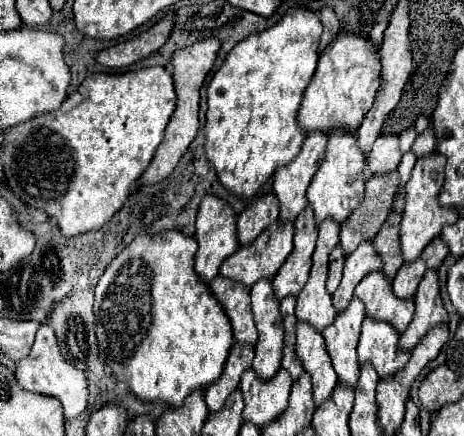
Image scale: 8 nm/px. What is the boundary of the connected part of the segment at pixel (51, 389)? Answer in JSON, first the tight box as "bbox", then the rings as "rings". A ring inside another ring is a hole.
{"bbox":[16,325,88,419],"rings":[[[40,325],[38,333],[36,333],[36,341],[30,349],[30,355],[24,357],[22,361],[18,361],[18,365],[16,365],[16,377],[18,377],[18,383],[32,393],[52,395],[52,397],[60,399],[60,403],[64,407],[64,417],[68,417],[68,419],[78,417],[86,409],[86,397],[88,397],[86,377],[82,375],[82,371],[78,371],[76,367],[72,367],[70,363],[64,361],[64,357],[60,355],[54,331],[48,325]]]}

